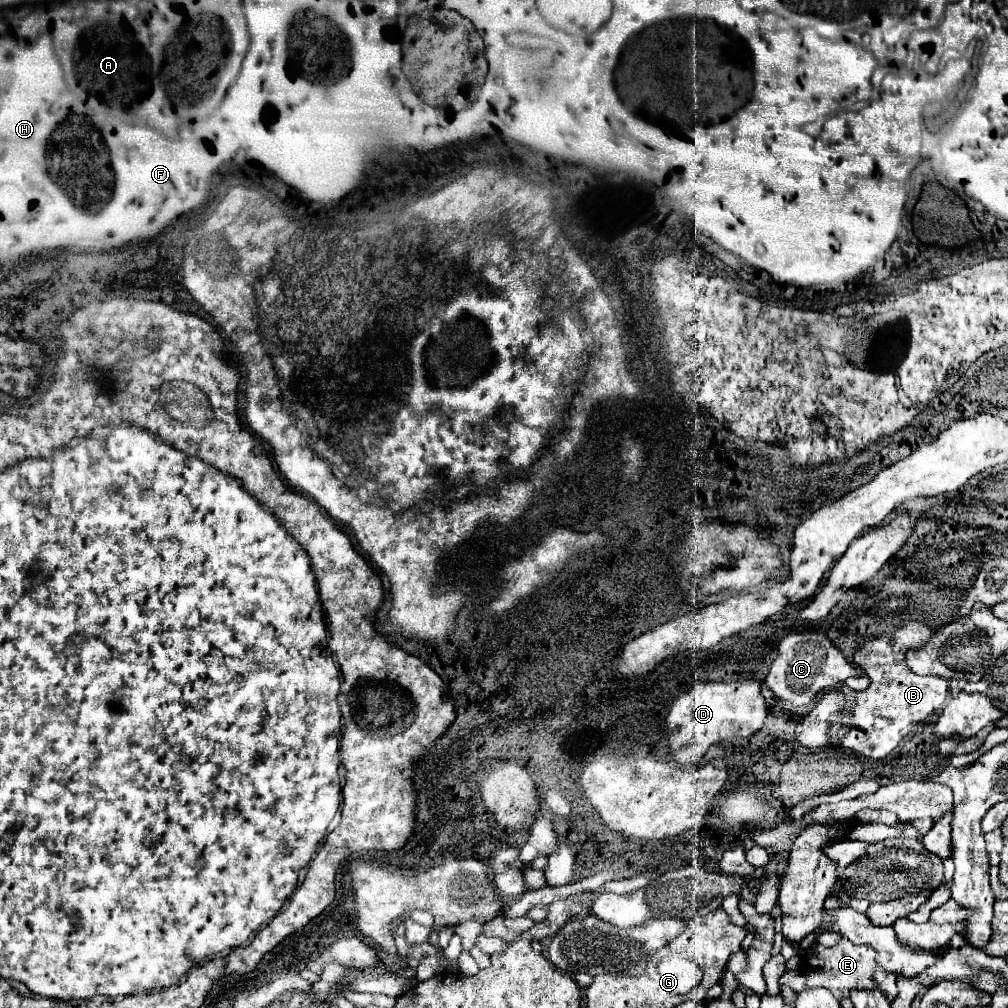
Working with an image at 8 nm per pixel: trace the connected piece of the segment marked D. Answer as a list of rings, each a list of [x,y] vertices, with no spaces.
[[[756,679],[698,681],[686,689],[670,707],[666,717],[670,751],[680,765],[692,767],[702,759],[710,745],[732,737],[748,737],[760,731],[766,715],[768,703]]]

